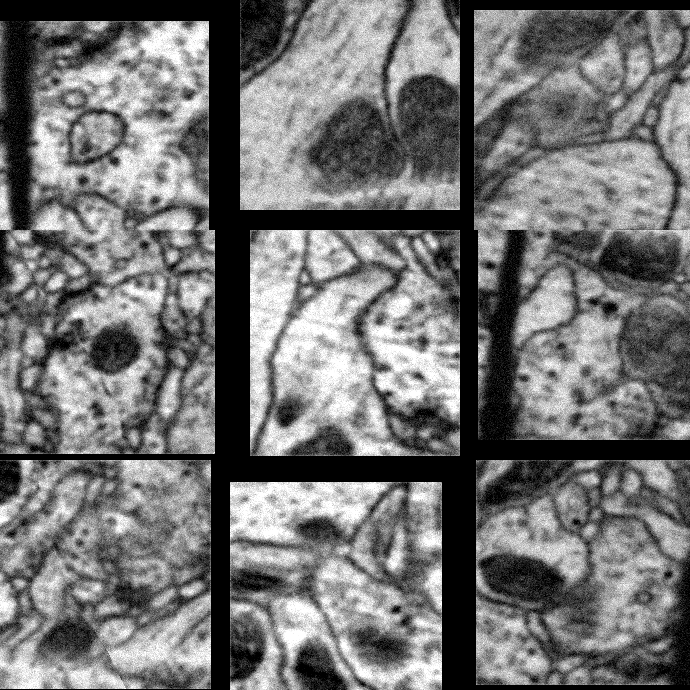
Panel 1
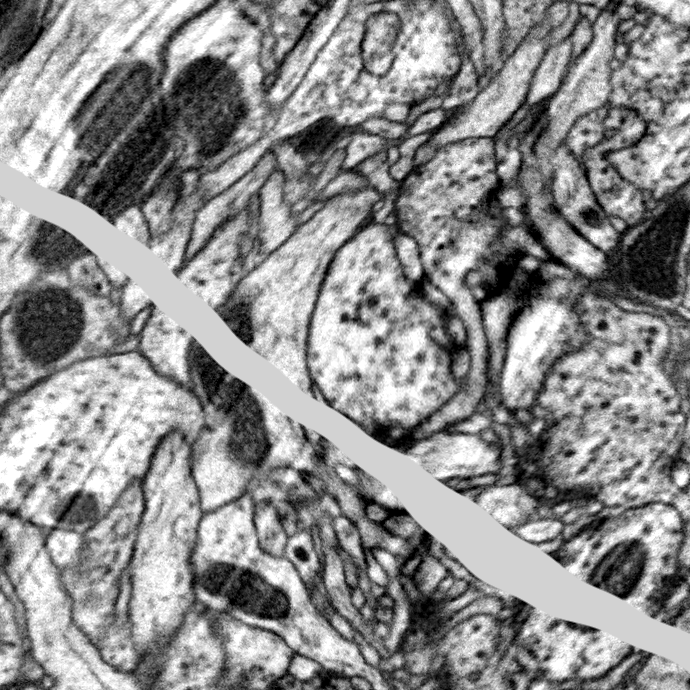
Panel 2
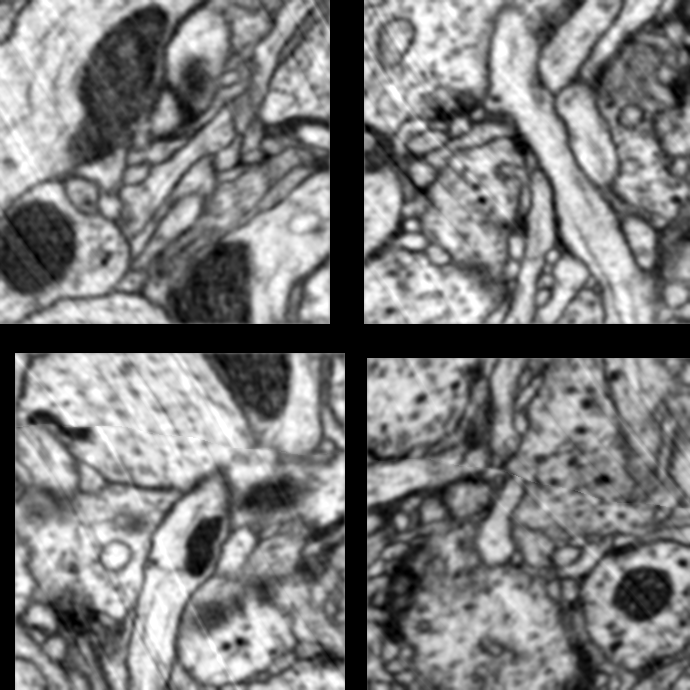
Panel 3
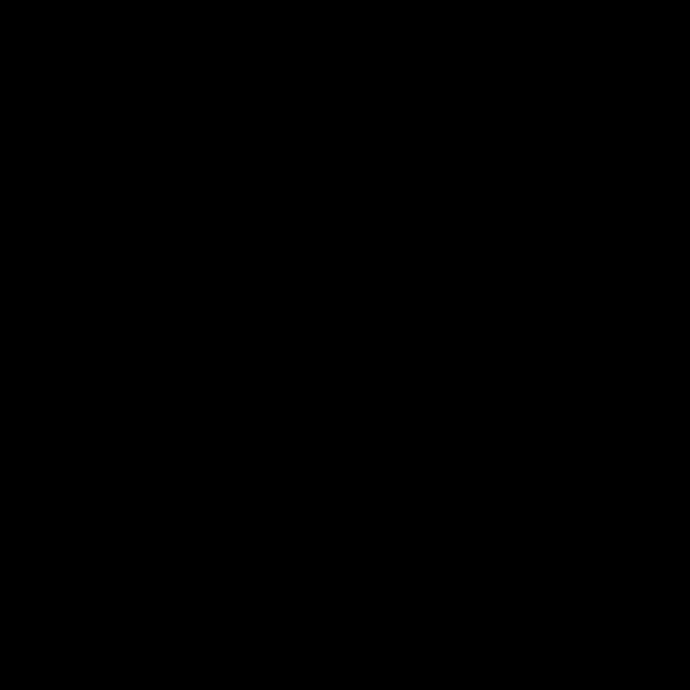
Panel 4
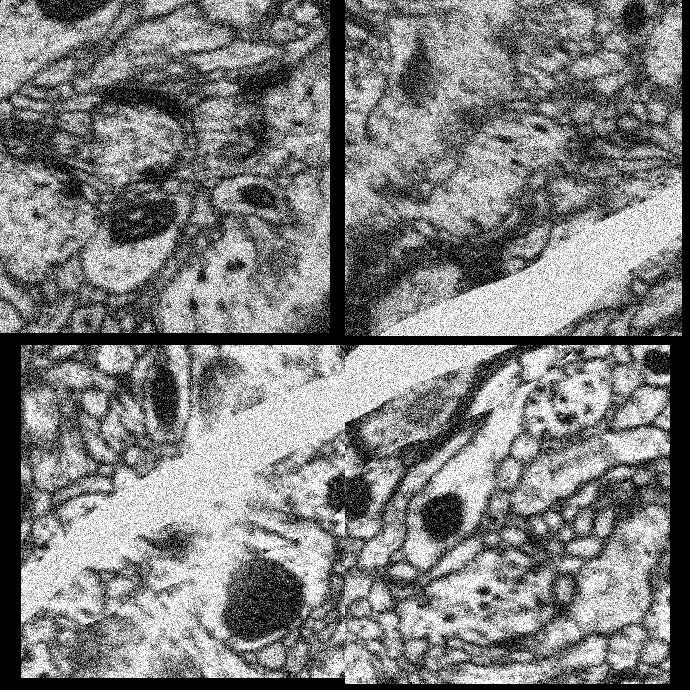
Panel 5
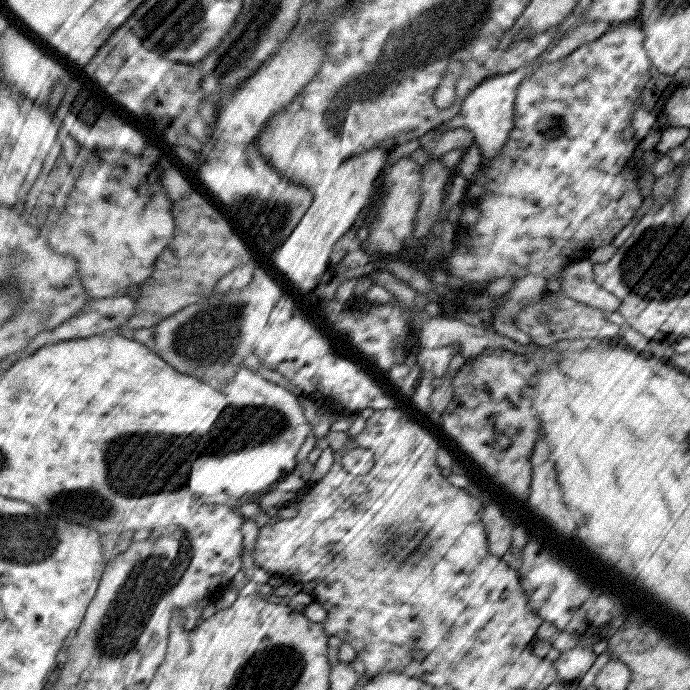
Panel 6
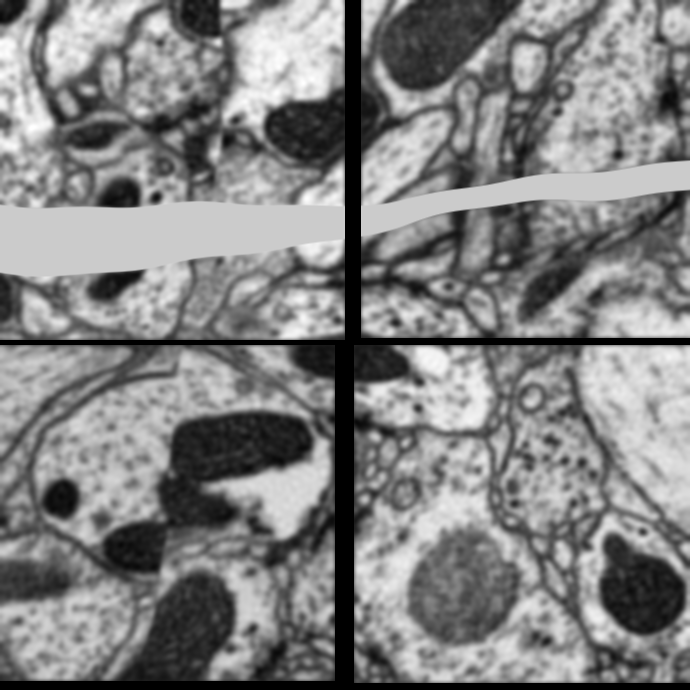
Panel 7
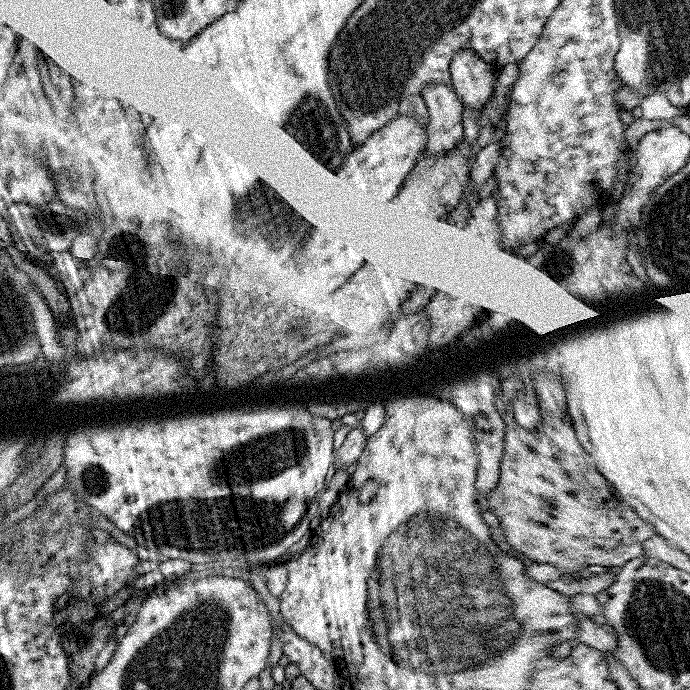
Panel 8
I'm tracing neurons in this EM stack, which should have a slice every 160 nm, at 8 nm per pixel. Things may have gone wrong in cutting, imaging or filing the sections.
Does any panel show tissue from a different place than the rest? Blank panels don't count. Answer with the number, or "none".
5

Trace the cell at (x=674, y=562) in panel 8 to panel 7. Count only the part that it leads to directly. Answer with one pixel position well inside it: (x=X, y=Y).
(x=624, y=496)

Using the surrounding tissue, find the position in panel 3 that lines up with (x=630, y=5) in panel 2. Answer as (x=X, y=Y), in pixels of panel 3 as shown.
(x=689, y=2)

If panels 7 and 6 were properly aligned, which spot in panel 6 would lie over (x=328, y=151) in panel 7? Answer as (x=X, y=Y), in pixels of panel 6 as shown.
(x=278, y=238)

